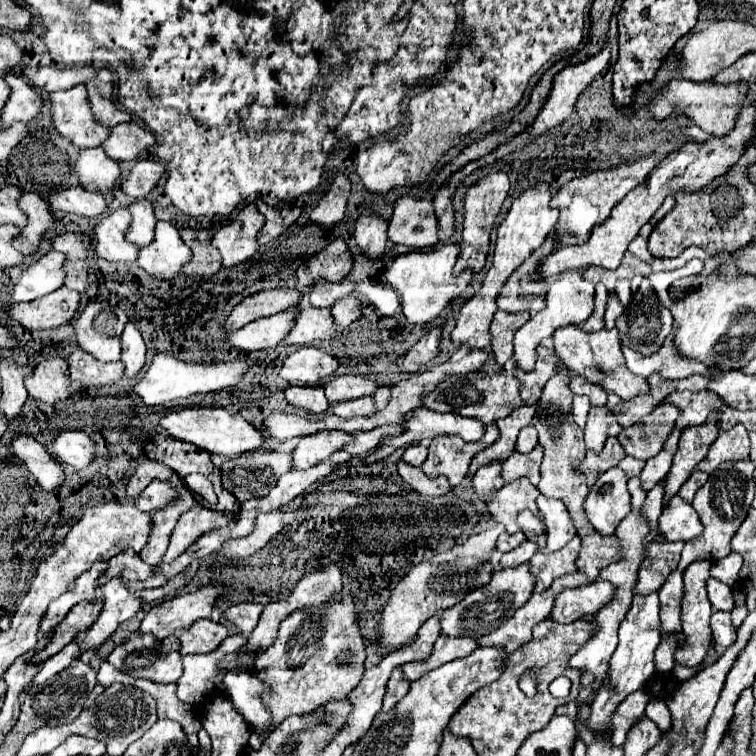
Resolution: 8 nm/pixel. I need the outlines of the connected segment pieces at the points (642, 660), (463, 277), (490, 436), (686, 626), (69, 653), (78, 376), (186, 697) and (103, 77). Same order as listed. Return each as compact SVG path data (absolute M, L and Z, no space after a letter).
M647 594L647 596L633 596L631 608L627 616L623 618L619 626L619 644L609 664L609 678L611 684L605 688L599 688L593 704L591 704L591 716L589 716L589 730L597 734L609 732L609 720L615 708L635 690L643 688L647 678L655 674L655 650L661 642L661 630L659 630L659 596Z
M443 244L433 250L421 250L421 252L409 252L399 254L391 258L391 262L385 266L385 278L391 284L391 288L401 298L401 308L405 318L411 324L425 324L431 322L441 314L441 310L451 302L463 296L463 290L471 282L471 268L463 270L463 274L453 274L455 260L459 256L459 244Z
M493 424L487 426L483 438L477 442L465 442L459 436L437 436L431 440L429 456L421 468L429 476L443 474L447 476L451 486L457 486L467 474L471 458L485 446L493 444L497 436L499 436L499 430Z
M695 560L683 572L685 594L683 594L683 602L681 602L681 626L683 626L683 634L685 634L685 646L681 650L677 650L675 662L685 664L685 666L697 666L703 660L703 656L711 644L709 616L713 610L711 610L711 602L705 592L705 582L709 578L709 566L711 566L711 562L707 562L707 560Z
M75 638L71 644L67 644L59 654L47 658L47 662L41 664L41 670L35 674L35 678L31 680L31 686L35 684L43 684L45 680L49 680L51 676L55 676L57 672L61 672L63 668L67 668L77 656L81 654L79 650L79 638Z
M81 346L69 354L69 368L71 378L83 382L85 386L105 386L123 376L123 362L99 362L91 358Z
M237 634L237 636L229 636L219 646L219 650L215 650L211 654L183 656L185 670L183 670L181 678L177 680L177 698L191 706L203 706L205 701L208 702L215 698L229 699L225 688L223 688L223 674L219 674L217 668L219 668L221 658L227 652L233 652L233 650L245 646L245 642L247 642L247 638Z
M107 68L97 70L97 76L91 78L89 82L85 82L85 88L87 88L87 94L89 94L91 112L95 114L97 122L103 122L103 126L113 128L115 124L131 120L131 116L127 112L119 110L111 100L113 78L111 78L111 72Z

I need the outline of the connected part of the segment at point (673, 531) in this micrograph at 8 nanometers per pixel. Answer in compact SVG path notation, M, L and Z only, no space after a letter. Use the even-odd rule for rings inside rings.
M673 496L669 502L663 504L663 512L659 516L659 534L669 540L691 540L701 534L703 526L699 522L699 516L695 514L695 508L687 502L683 502L679 496Z

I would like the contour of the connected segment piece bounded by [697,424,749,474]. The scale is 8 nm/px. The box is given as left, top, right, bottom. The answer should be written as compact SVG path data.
M735 424L731 430L719 432L717 440L711 444L705 460L697 464L701 472L711 474L725 460L741 460L749 456L749 438L743 424Z

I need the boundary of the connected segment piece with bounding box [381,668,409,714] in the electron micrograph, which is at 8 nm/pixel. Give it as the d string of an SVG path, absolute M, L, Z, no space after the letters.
M395 668L391 672L389 682L387 682L387 694L383 698L383 710L381 712L387 714L387 710L391 710L407 694L407 690L409 690L409 682L403 678L401 668Z

